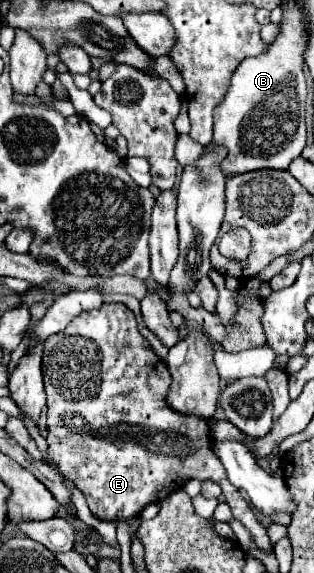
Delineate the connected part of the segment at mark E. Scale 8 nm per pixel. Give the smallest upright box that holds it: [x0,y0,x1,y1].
[43,304,273,552]

